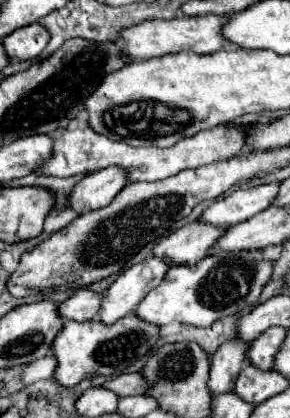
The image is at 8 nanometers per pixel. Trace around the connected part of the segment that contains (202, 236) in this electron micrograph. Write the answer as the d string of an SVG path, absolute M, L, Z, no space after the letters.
M196 220L164 238L154 248L154 254L160 254L160 258L168 258L168 262L172 264L192 266L208 256L208 250L218 242L220 236L224 236L226 230L226 226L210 226Z

